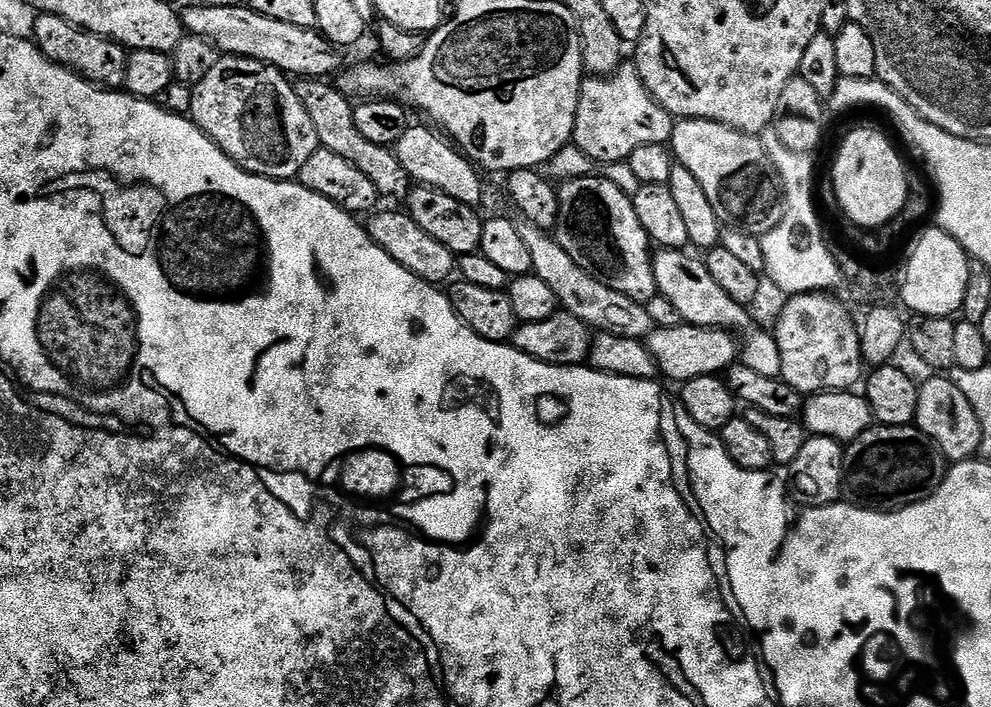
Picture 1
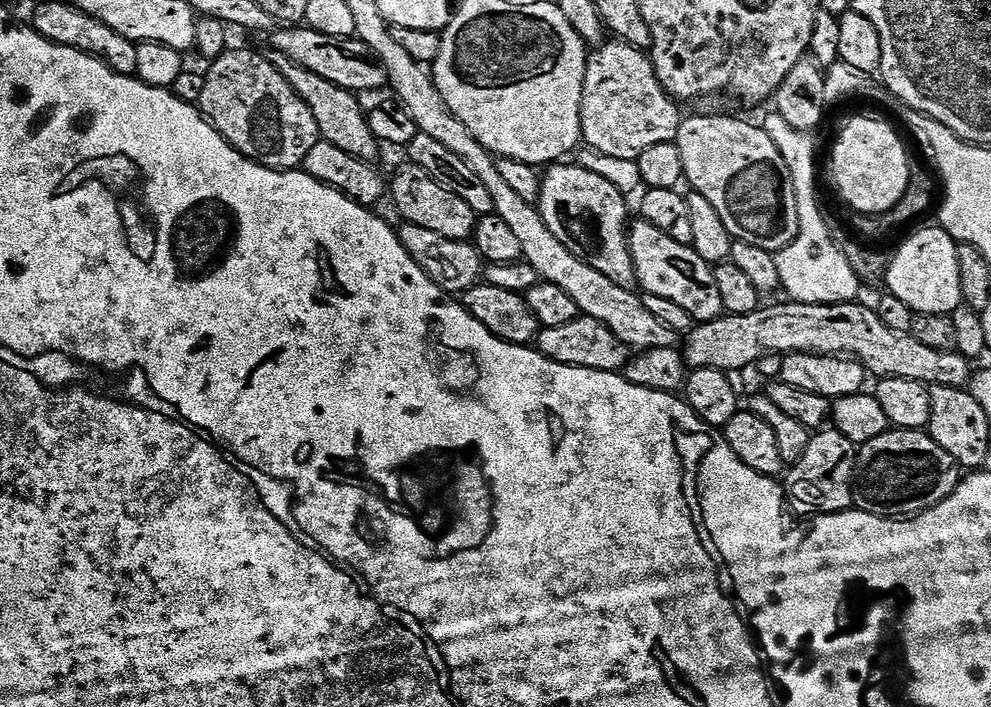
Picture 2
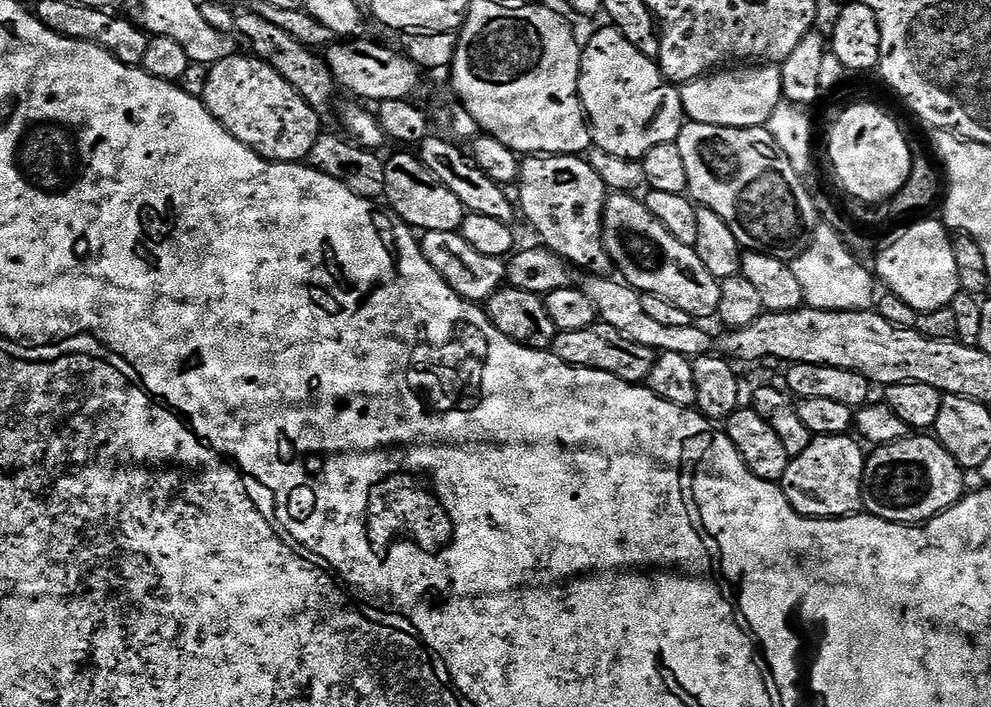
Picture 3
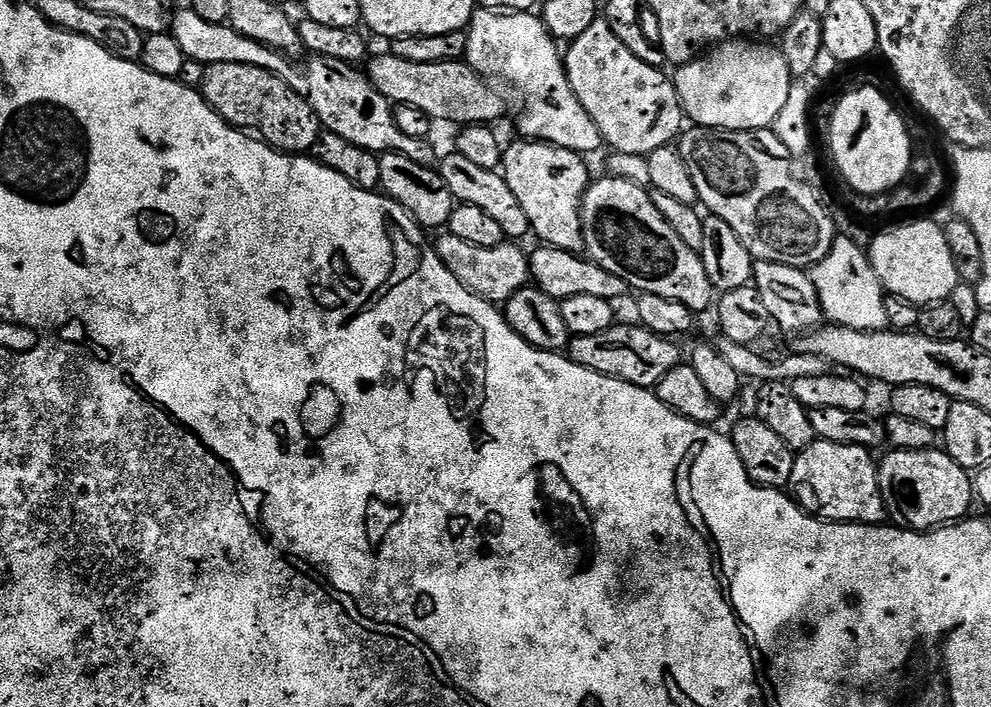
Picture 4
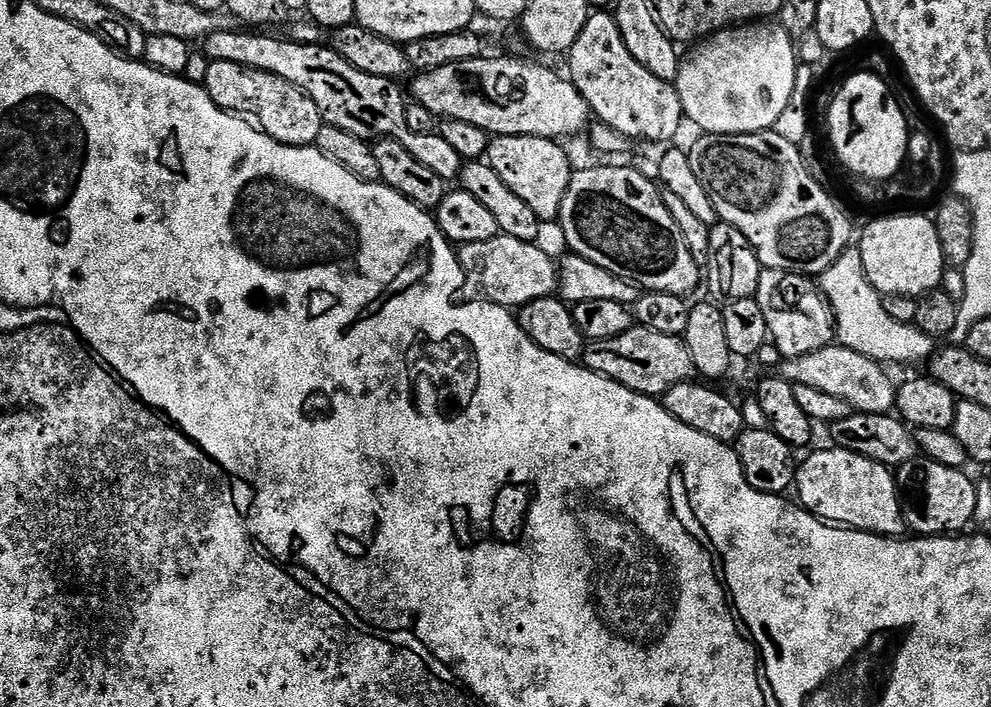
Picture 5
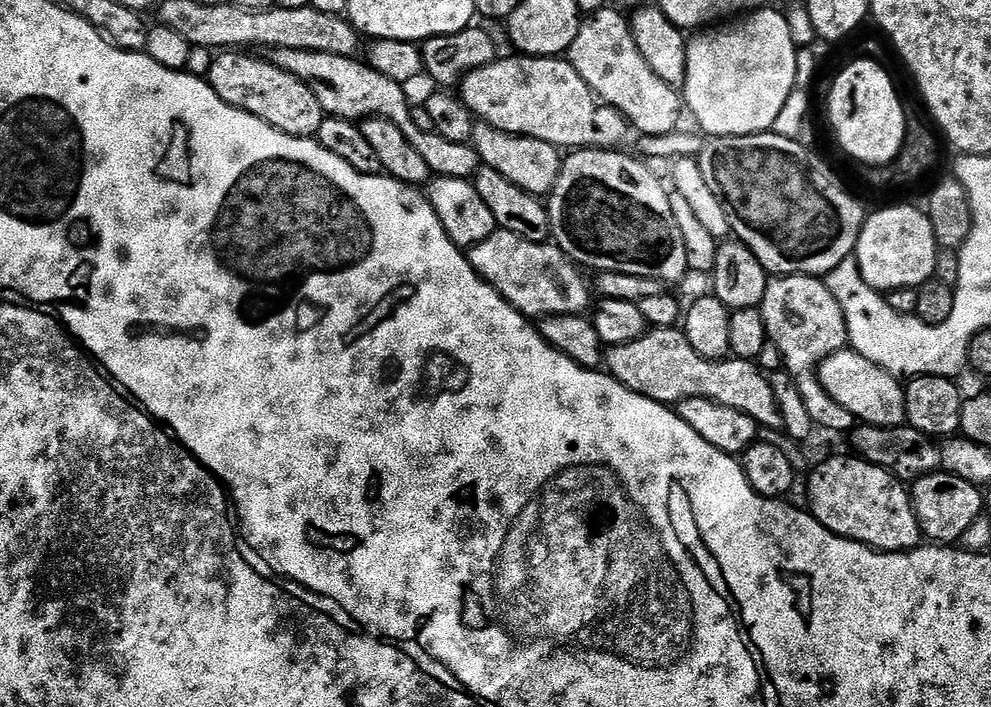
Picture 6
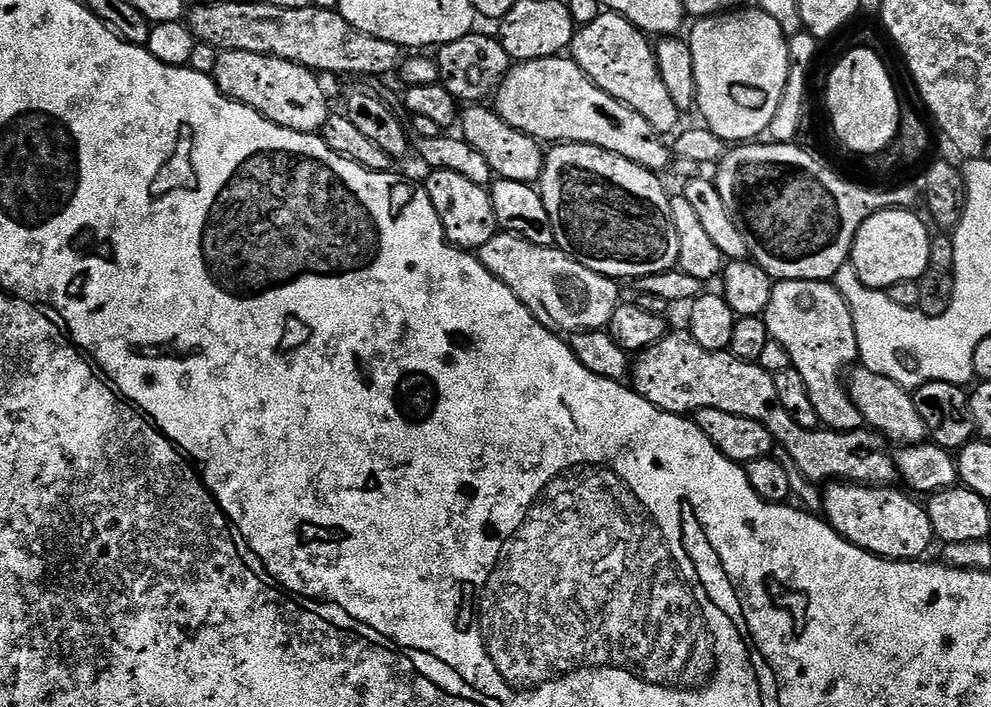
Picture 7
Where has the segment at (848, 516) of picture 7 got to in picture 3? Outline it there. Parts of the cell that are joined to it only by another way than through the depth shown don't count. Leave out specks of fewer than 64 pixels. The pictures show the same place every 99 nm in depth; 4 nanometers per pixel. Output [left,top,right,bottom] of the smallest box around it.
[778,435,866,518]

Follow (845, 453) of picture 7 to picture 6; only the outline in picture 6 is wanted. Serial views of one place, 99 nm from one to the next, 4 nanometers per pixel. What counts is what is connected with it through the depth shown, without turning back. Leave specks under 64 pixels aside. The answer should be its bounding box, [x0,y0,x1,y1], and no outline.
[603,327,782,429]

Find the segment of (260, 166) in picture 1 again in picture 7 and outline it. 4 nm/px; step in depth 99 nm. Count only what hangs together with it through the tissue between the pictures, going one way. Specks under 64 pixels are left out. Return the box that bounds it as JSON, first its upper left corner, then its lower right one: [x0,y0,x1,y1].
[211,50,330,133]

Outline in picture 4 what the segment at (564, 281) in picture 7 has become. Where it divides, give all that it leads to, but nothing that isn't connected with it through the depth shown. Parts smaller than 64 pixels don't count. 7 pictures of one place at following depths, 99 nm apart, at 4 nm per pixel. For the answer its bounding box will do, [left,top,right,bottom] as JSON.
[434,234,530,306]

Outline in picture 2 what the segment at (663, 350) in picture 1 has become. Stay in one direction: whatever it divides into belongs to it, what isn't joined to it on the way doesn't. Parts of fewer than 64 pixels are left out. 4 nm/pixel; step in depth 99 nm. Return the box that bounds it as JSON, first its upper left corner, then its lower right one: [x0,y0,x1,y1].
[682,302,970,388]

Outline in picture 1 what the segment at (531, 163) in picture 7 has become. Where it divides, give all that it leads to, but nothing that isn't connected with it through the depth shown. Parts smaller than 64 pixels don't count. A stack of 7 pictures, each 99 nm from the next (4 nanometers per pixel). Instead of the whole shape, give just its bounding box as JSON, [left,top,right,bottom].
[554,176,658,305]

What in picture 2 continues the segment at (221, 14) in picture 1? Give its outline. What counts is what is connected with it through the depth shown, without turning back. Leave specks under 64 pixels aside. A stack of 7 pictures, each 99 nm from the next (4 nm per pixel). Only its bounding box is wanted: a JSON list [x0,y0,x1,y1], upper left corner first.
[270,26,385,94]

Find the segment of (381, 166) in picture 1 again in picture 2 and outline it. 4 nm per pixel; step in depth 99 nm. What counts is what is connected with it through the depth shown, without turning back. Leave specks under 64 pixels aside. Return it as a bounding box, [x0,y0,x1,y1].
[267,51,382,165]

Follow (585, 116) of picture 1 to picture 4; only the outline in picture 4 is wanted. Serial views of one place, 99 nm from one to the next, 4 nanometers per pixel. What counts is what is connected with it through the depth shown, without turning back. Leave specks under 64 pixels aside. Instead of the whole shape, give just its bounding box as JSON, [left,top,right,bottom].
[563,18,686,157]

